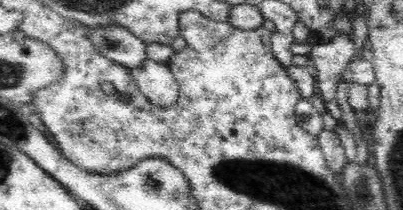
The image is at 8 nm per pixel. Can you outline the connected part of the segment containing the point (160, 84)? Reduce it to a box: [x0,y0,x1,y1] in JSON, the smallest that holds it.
[135,58,179,107]

